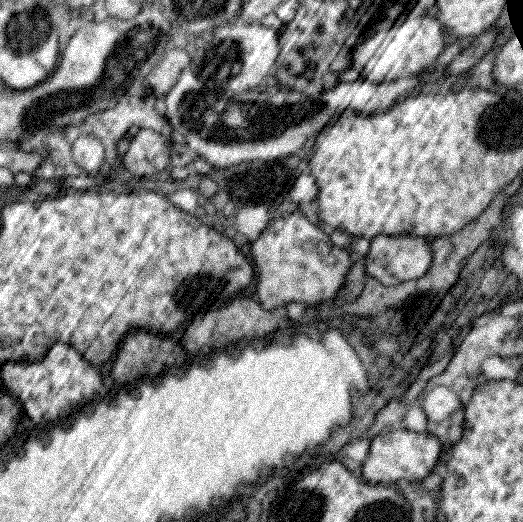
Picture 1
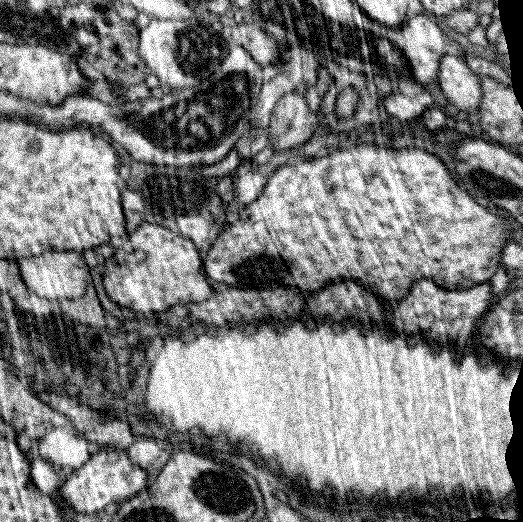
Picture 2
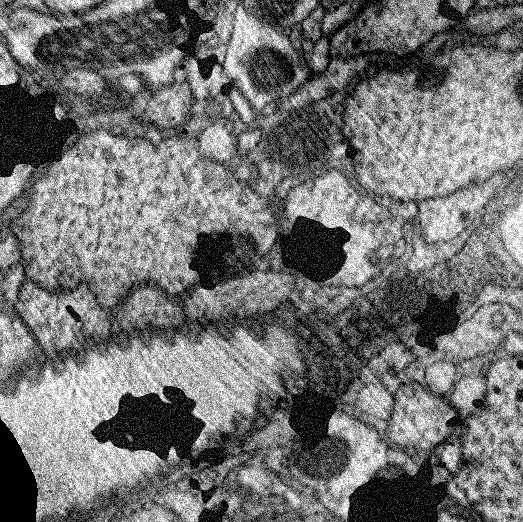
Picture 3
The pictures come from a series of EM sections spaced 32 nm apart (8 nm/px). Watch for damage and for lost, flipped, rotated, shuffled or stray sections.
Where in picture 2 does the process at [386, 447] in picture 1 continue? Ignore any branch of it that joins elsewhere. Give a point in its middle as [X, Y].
[99, 483]

